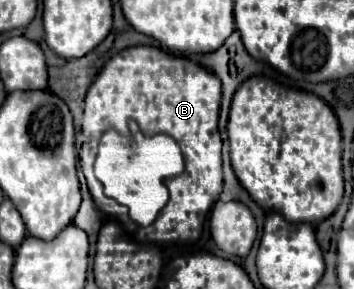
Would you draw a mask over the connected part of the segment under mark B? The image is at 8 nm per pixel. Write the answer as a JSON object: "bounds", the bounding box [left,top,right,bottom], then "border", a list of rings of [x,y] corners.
{"bounds":[80,46,230,242],"border":[[[132,46],[110,58],[88,88],[82,120],[84,144],[80,148],[80,166],[88,180],[88,188],[96,208],[104,214],[122,218],[124,228],[132,226],[128,214],[124,212],[124,206],[104,196],[102,184],[96,180],[92,166],[104,128],[116,128],[118,132],[126,134],[126,122],[136,120],[144,136],[172,136],[182,150],[186,166],[182,174],[166,180],[166,186],[170,190],[168,204],[158,214],[154,224],[148,228],[138,228],[138,234],[134,234],[134,238],[152,242],[198,240],[208,212],[212,211],[216,202],[221,201],[219,197],[223,189],[223,171],[220,150],[223,145],[230,146],[230,140],[223,141],[218,134],[221,95],[221,81],[216,80],[212,72],[188,58],[170,56],[160,48]]]}

